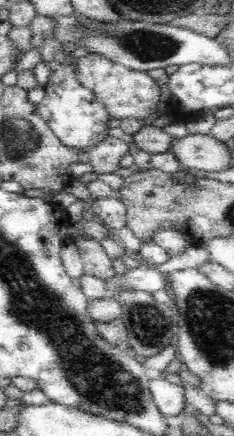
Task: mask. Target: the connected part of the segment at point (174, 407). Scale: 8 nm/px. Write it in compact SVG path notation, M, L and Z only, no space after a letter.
M153 374L150 390L156 406L165 417L179 415L185 409L187 401L183 386Z

